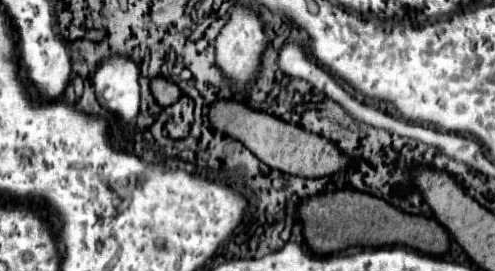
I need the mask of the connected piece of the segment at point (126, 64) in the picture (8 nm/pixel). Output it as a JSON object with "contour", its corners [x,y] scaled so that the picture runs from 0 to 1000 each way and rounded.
{"contour":[[[224,203],[200,232],[188,277],[192,343],[204,387],[244,432],[248,454],[273,439],[281,410],[281,247],[277,232],[248,203]]]}

